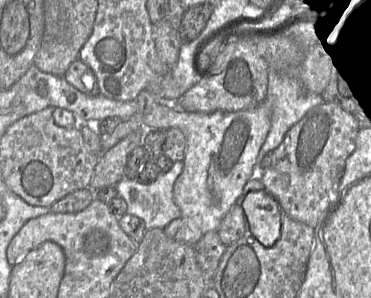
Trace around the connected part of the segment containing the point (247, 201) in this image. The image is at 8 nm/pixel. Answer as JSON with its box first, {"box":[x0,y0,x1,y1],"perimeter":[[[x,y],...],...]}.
{"box":[237,191,281,247],"perimeter":[[[252,191],[247,195],[241,194],[237,203],[243,207],[246,220],[249,223],[250,229],[254,236],[264,245],[270,247],[276,243],[281,233],[281,207],[277,200],[272,197],[267,191]]]}

